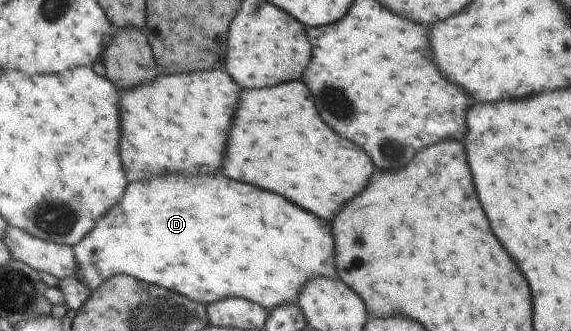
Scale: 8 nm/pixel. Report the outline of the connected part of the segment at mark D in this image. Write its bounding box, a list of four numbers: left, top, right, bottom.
[73,174,337,310]

